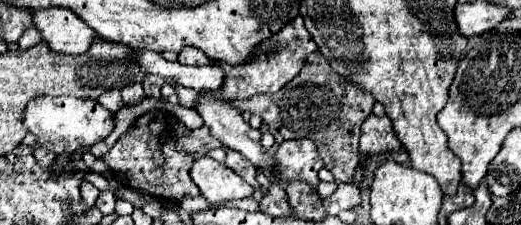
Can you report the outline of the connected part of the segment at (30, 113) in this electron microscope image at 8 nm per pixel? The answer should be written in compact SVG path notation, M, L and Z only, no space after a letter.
M41 95L31 99L31 103L27 103L23 113L23 125L29 129L31 135L35 135L37 145L41 145L45 151L61 155L67 145L67 155L71 155L75 149L83 145L93 145L105 139L113 131L115 123L113 123L113 113L107 111L103 105L99 105L99 101Z

